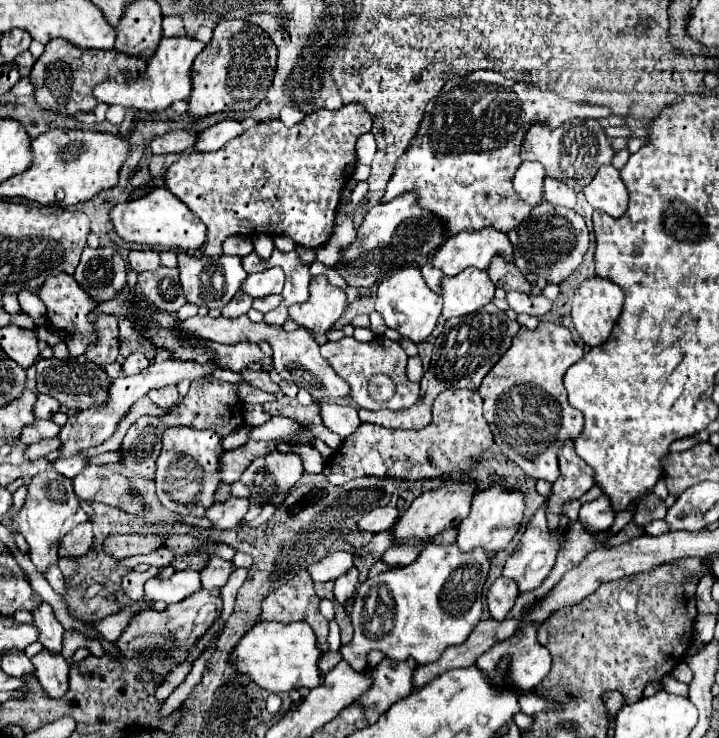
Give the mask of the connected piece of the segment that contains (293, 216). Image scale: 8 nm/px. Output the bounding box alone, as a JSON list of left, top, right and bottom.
[166,103,372,257]

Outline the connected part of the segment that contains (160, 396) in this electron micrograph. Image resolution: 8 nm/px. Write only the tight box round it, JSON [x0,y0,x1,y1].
[148,385,178,409]

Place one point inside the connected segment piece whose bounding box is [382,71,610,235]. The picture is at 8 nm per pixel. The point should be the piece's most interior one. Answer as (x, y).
(460, 164)

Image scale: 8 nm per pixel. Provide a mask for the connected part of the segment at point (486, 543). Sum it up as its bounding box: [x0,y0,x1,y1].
[456,485,524,553]

